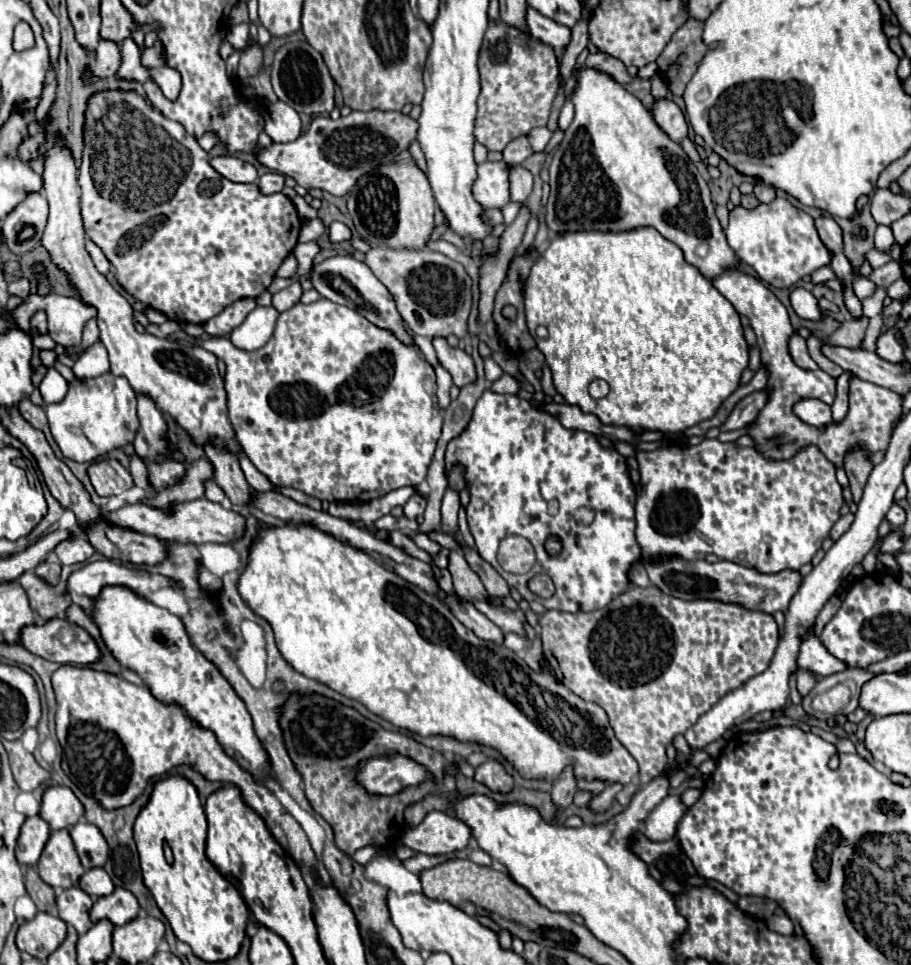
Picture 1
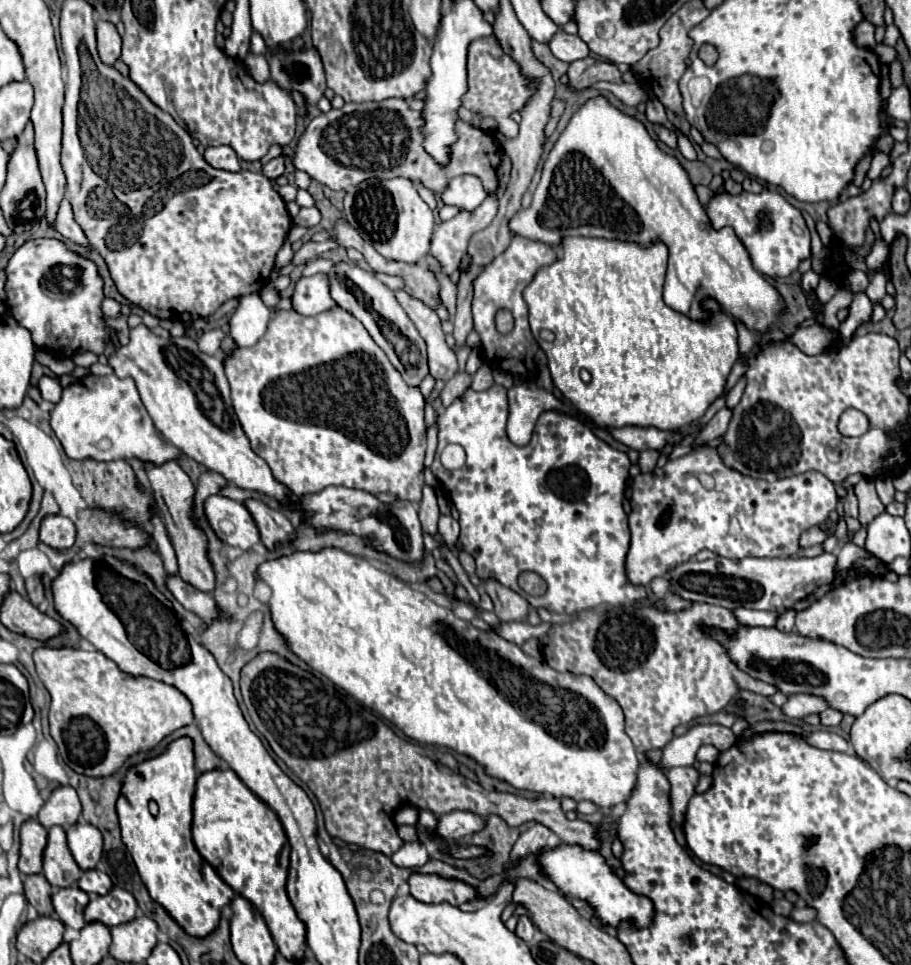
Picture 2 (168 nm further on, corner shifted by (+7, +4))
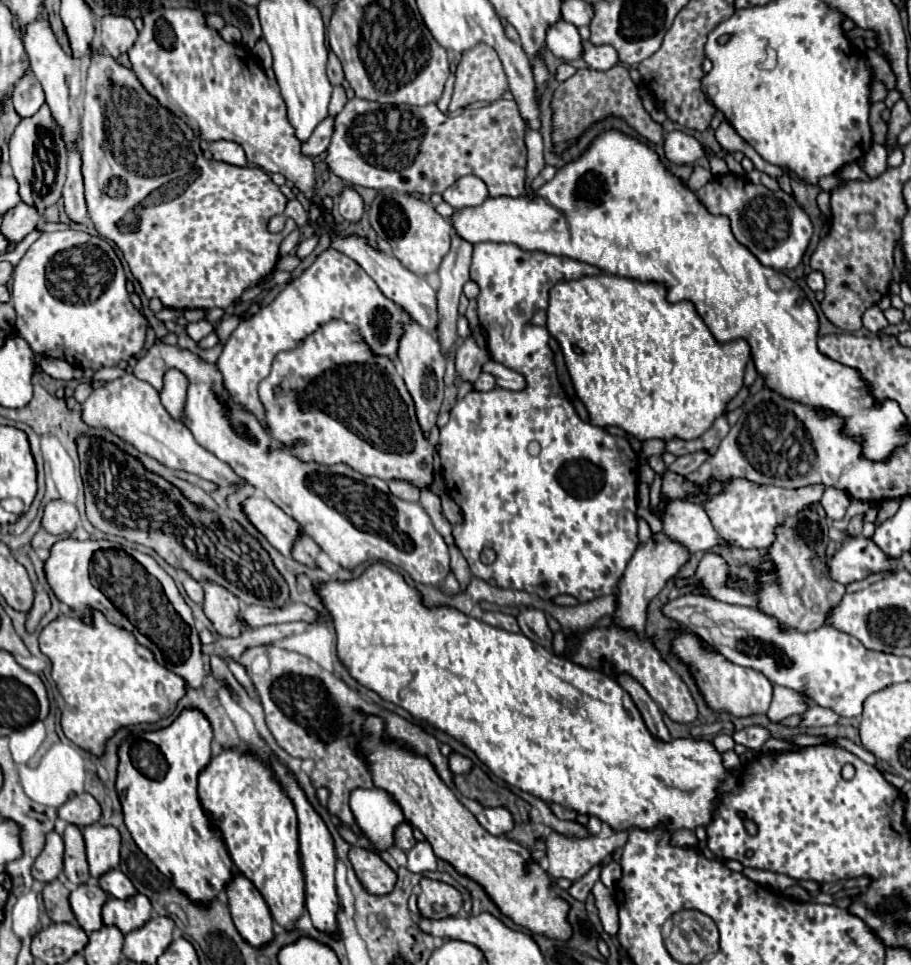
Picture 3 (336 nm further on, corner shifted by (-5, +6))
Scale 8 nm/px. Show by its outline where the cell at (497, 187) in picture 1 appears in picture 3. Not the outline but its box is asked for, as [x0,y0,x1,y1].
[441,176,489,208]

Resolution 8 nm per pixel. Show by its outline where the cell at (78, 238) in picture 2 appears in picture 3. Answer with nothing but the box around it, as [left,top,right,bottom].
[63,142,87,222]

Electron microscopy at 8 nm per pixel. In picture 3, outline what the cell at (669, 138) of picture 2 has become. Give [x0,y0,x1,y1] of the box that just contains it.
[663,132,705,164]

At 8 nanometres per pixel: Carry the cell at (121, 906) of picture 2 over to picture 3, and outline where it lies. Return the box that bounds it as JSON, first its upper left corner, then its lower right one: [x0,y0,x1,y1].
[103,894,151,934]

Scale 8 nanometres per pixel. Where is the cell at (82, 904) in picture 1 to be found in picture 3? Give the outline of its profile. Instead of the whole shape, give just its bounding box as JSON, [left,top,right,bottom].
[69,882,107,934]

